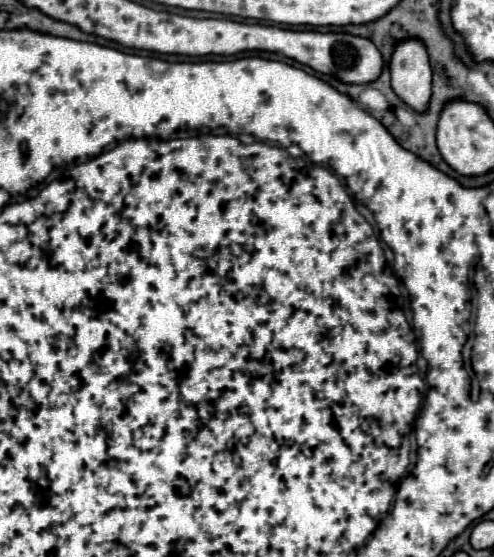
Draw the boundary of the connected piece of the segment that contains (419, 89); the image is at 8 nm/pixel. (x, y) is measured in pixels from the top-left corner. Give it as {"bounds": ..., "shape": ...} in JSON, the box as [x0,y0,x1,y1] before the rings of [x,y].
{"bounds":[390,37,432,111],"shape":[[[418,37],[400,39],[390,59],[392,89],[416,111],[424,111],[430,101],[432,69],[426,57],[426,45]]]}

